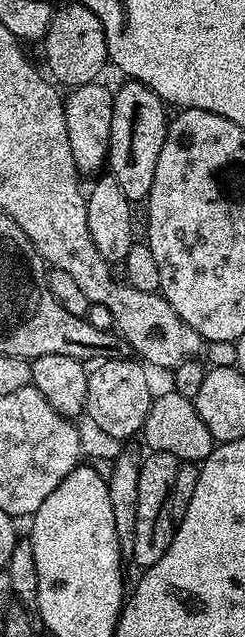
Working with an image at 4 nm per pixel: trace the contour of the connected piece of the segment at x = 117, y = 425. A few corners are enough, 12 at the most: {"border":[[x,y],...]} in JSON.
{"border":[[104,359],[87,377],[85,415],[127,441],[153,398],[142,362]]}

